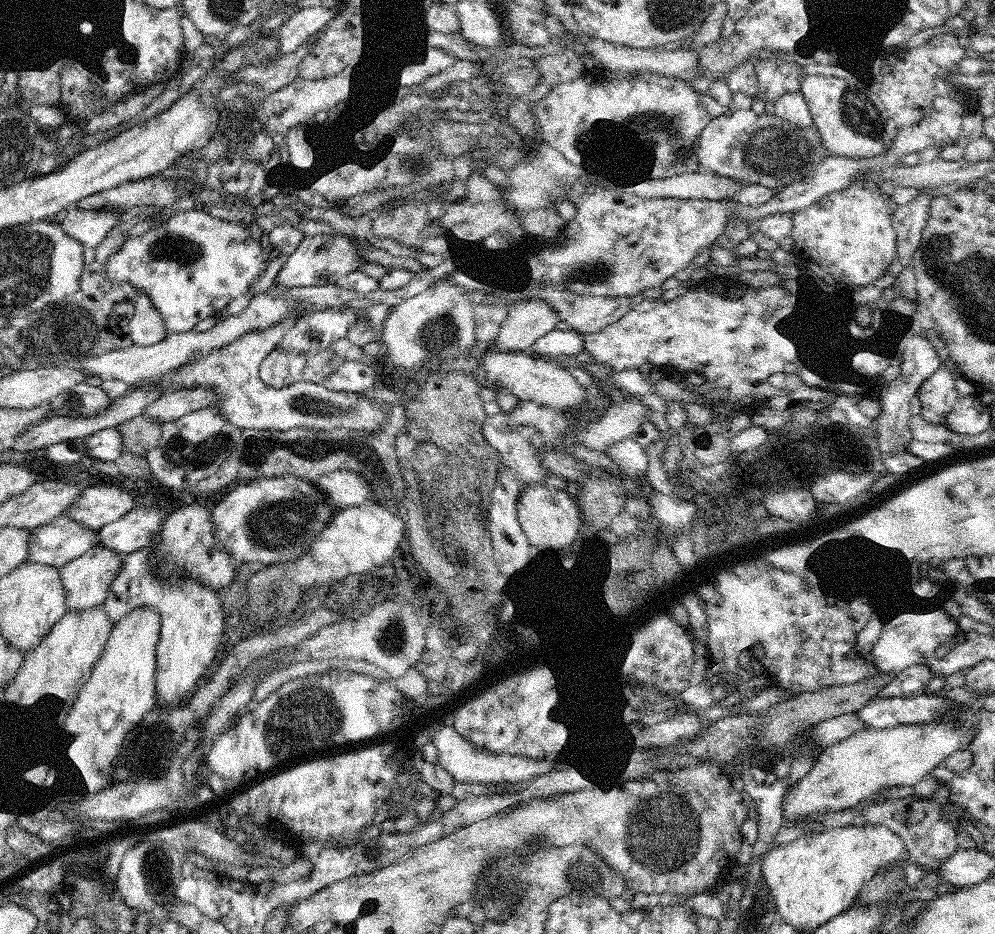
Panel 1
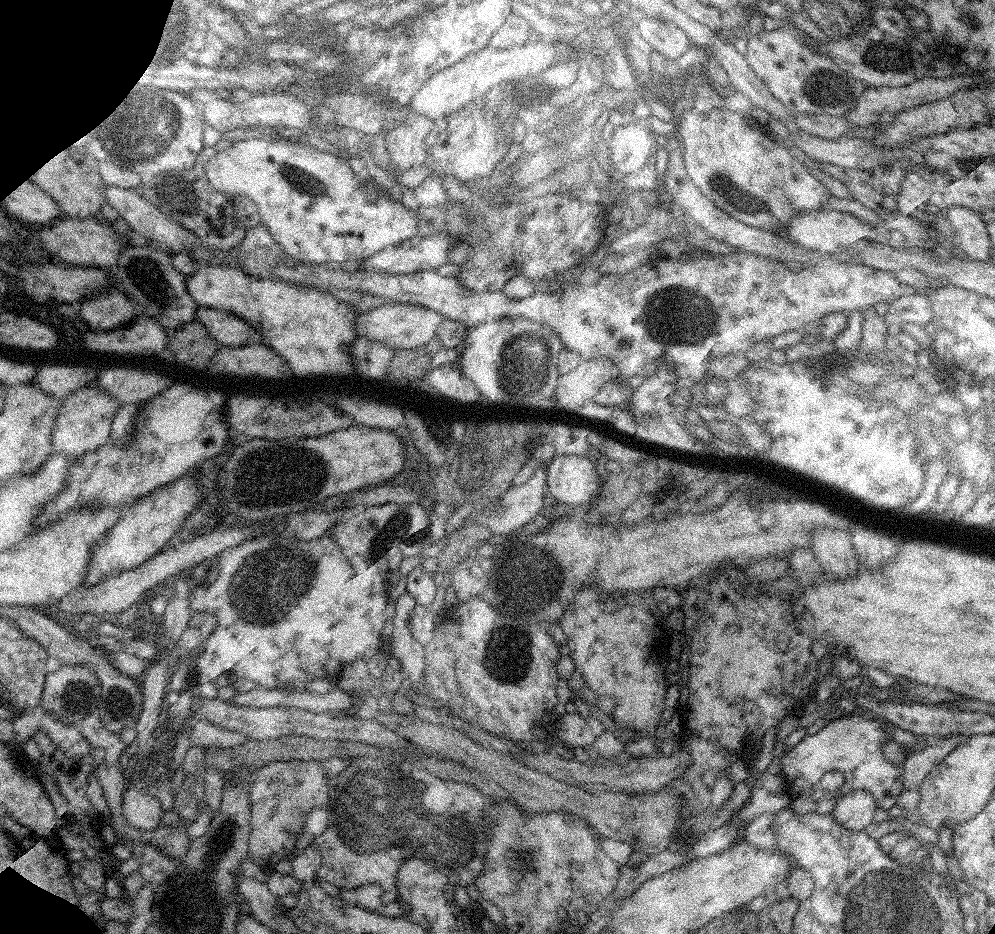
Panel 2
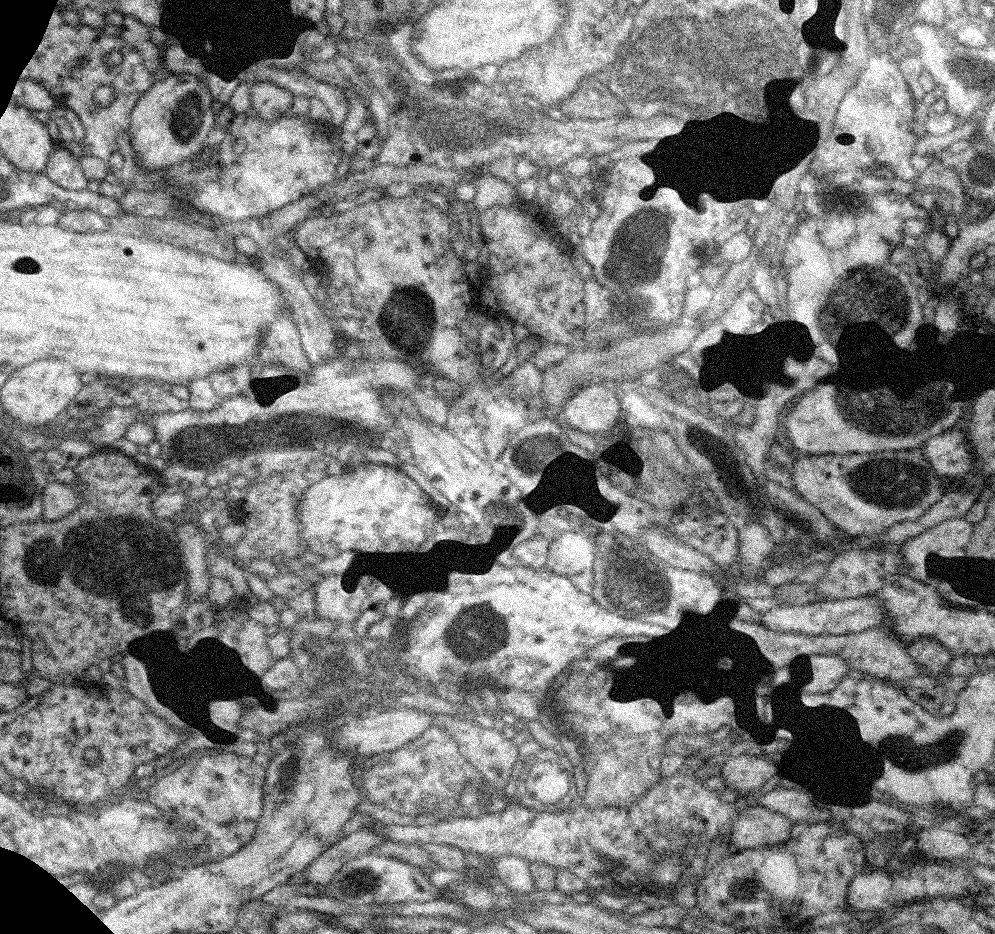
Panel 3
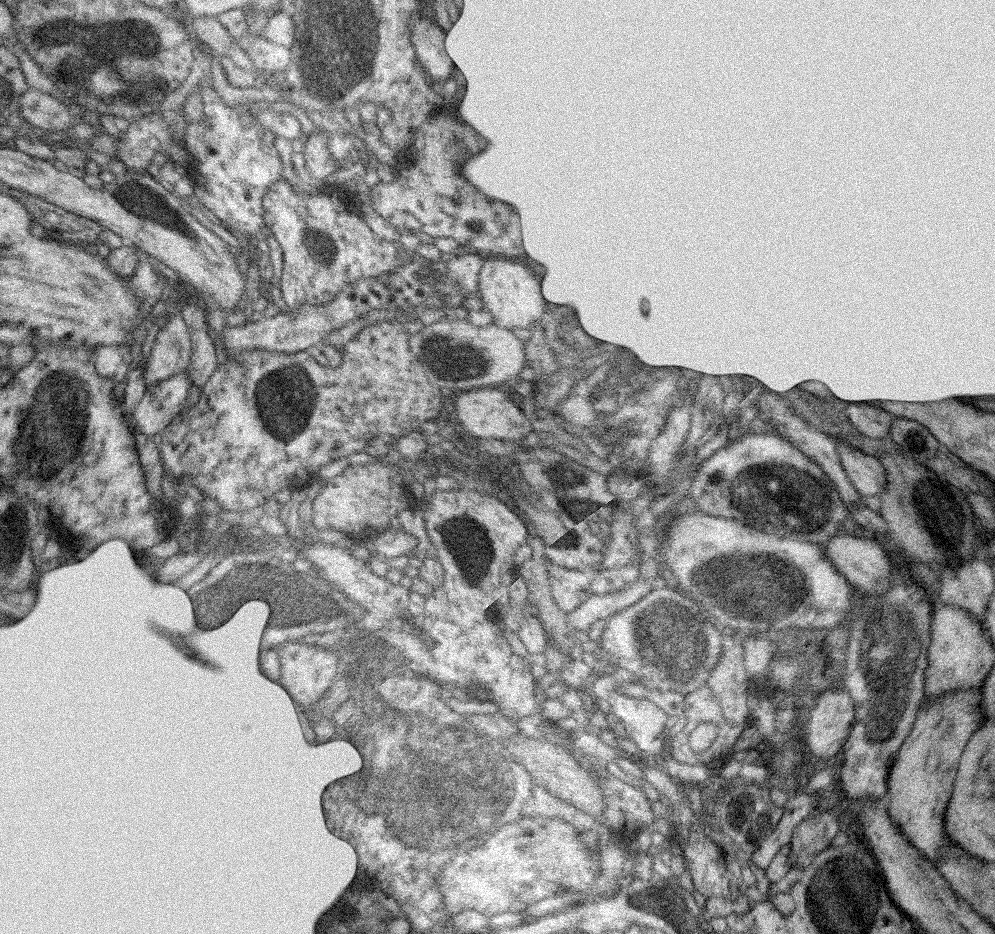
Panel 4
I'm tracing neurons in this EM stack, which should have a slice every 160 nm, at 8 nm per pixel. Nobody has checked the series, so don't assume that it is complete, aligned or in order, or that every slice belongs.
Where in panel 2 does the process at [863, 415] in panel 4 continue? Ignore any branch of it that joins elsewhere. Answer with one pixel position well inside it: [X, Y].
[228, 330]

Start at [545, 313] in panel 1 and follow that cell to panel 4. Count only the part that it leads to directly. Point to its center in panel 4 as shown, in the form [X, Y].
[509, 293]

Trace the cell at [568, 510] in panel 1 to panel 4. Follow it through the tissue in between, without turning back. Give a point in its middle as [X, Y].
[488, 413]

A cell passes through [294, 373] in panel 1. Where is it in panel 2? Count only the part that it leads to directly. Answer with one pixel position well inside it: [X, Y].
[372, 361]

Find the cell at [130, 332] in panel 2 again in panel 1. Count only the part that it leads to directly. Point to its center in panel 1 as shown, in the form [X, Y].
[107, 445]

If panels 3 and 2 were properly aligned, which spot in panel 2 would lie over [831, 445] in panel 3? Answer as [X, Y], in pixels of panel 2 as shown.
[339, 437]

